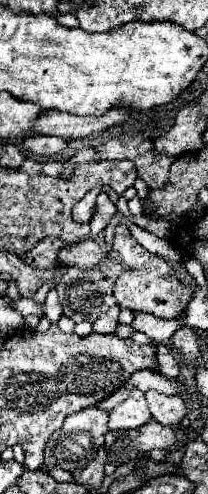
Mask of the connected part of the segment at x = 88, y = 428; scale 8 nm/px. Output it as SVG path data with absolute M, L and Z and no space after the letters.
M96 406L70 414L64 420L62 428L58 428L44 446L44 472L50 472L52 468L62 468L68 472L86 468L86 464L96 456L98 448L104 444L104 434L108 432L106 424L108 424L108 412Z

